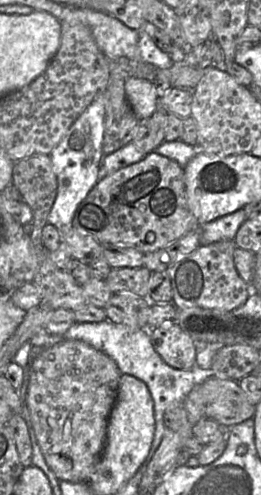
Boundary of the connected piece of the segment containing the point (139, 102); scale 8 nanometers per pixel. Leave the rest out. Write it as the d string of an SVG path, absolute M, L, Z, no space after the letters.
M130 76L126 79L125 93L139 120L150 119L154 112L160 108L160 99L150 80Z

